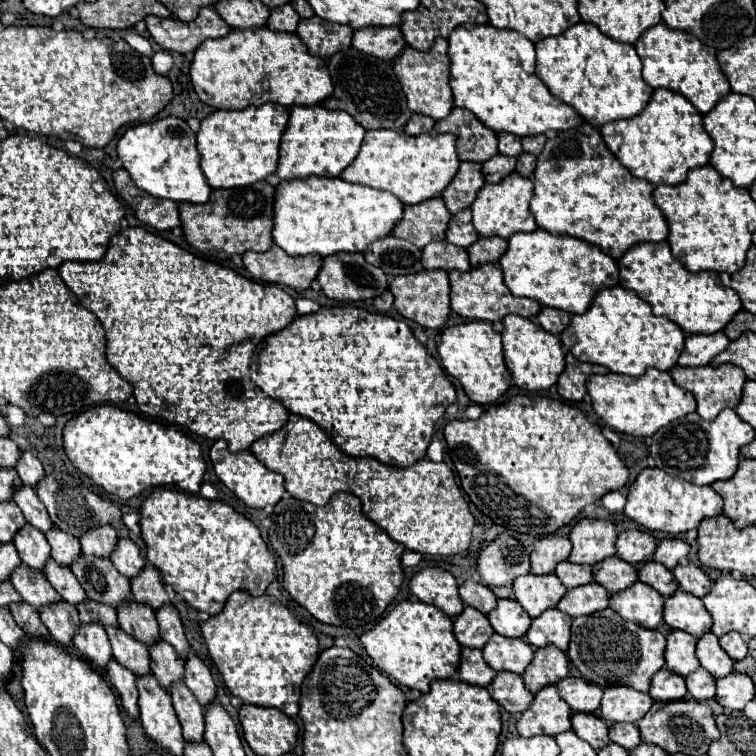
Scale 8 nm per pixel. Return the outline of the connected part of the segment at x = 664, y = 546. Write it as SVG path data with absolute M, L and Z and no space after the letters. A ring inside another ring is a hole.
M665 538L657 544L655 550L655 560L665 564L669 570L673 570L677 566L677 562L681 558L685 558L689 554L689 544L681 538Z

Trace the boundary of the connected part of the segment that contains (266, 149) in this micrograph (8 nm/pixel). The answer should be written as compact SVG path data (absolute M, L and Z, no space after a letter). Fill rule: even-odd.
M267 102L263 106L247 106L245 110L215 110L205 120L201 120L201 130L197 132L197 150L201 154L201 170L211 188L235 188L251 186L253 182L265 180L277 172L279 162L279 142L289 120L289 110L281 104Z

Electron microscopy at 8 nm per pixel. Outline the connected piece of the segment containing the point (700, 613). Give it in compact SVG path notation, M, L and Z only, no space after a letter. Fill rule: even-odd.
M677 590L673 598L665 600L663 620L671 628L685 630L695 638L709 632L711 628L711 614L705 610L703 602L693 594L685 594L683 590Z

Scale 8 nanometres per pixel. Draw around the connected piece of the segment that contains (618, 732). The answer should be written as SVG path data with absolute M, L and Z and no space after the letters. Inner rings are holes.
M615 722L615 724L611 724L609 738L611 738L611 742L623 746L625 750L631 750L631 748L641 744L641 734L639 734L637 726L629 724L629 722L625 722L625 724Z

